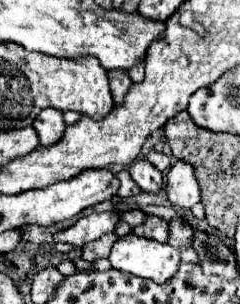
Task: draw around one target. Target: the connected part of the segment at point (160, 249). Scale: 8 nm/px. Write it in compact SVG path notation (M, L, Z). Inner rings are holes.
M131 232L117 238L111 248L109 262L117 270L163 284L177 272L179 250Z

